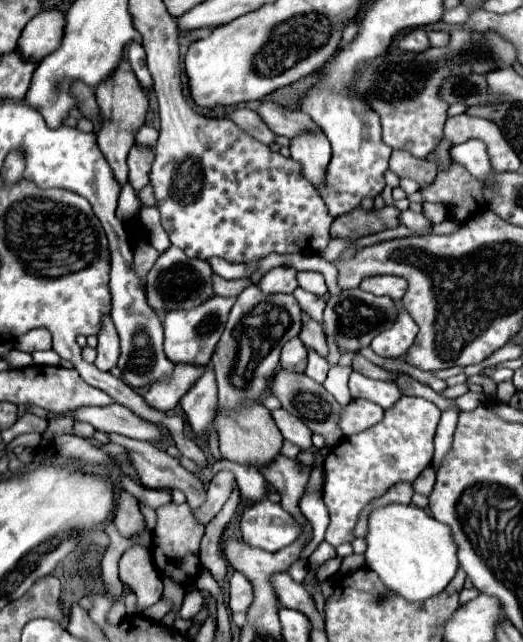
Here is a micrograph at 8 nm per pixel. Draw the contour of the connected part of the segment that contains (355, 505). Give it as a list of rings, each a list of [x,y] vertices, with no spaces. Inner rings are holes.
[[[403,396],[395,408],[385,412],[385,418],[365,432],[343,438],[331,454],[325,458],[325,486],[323,500],[329,508],[331,524],[325,532],[325,540],[333,546],[351,544],[355,540],[353,528],[361,510],[373,500],[383,496],[399,482],[413,482],[427,464],[433,460],[433,438],[441,418],[441,410],[415,396]]]

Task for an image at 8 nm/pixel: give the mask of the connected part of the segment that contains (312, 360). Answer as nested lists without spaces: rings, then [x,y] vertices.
[[[309,350],[309,362],[307,362],[307,370],[305,370],[305,374],[307,374],[309,378],[313,378],[315,382],[323,384],[325,378],[327,378],[327,372],[329,372],[329,364],[327,364],[327,360],[325,360],[323,356],[319,356],[317,352]]]

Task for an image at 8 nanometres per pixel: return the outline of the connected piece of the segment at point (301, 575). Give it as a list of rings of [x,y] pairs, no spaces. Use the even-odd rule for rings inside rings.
[[[297,560],[288,570],[290,576],[296,582],[302,583],[308,572],[308,565],[305,561]]]

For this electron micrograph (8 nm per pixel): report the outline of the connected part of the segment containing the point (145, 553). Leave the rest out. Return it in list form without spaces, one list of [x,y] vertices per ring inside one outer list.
[[[135,544],[119,560],[119,578],[137,594],[139,612],[151,608],[163,596],[163,582],[155,572],[149,550]]]

